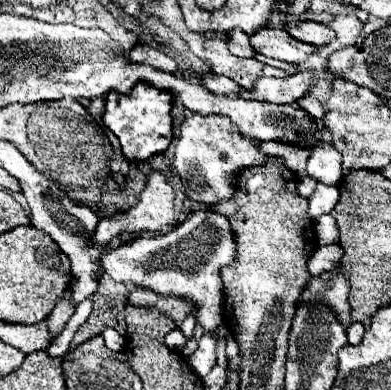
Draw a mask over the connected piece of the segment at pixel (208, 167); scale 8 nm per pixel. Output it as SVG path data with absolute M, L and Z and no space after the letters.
M186 114L186 118L180 124L180 134L176 142L176 152L174 152L174 168L186 188L186 194L192 200L198 200L206 206L216 204L218 200L226 200L234 194L234 182L238 176L238 170L254 164L262 164L266 156L278 156L292 172L298 176L306 176L306 160L310 156L312 148L310 146L300 146L292 142L282 142L282 140L270 140L262 144L248 142L238 126L232 124L228 116L200 116L200 114Z

